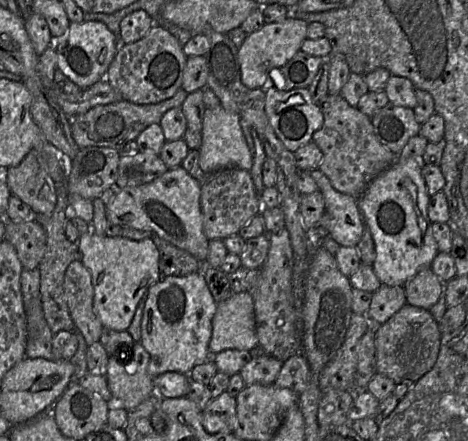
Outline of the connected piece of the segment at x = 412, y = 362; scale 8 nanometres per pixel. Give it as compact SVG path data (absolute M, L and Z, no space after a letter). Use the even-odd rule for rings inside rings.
M406 303L388 321L376 326L374 342L377 373L396 384L405 380L416 382L433 368L440 349L441 332L428 310Z

